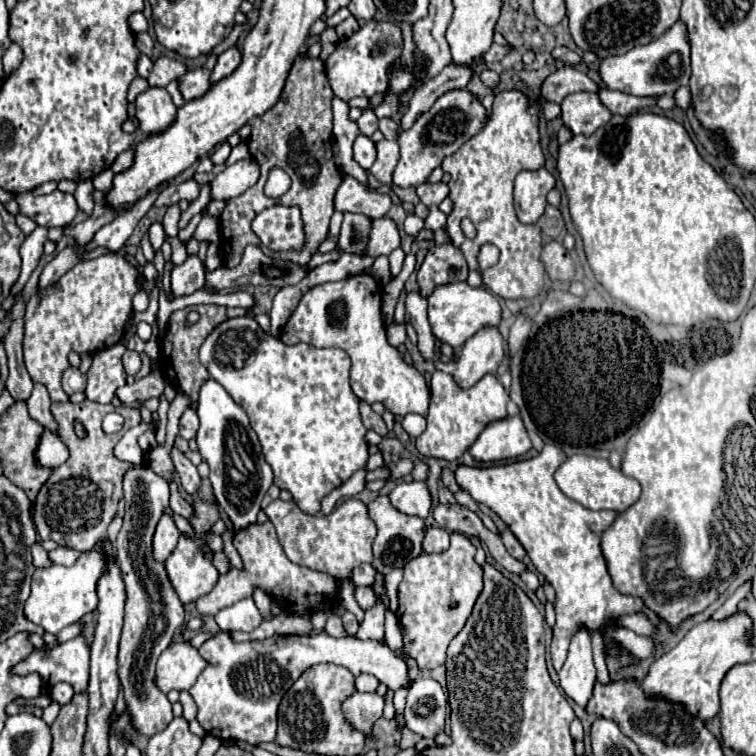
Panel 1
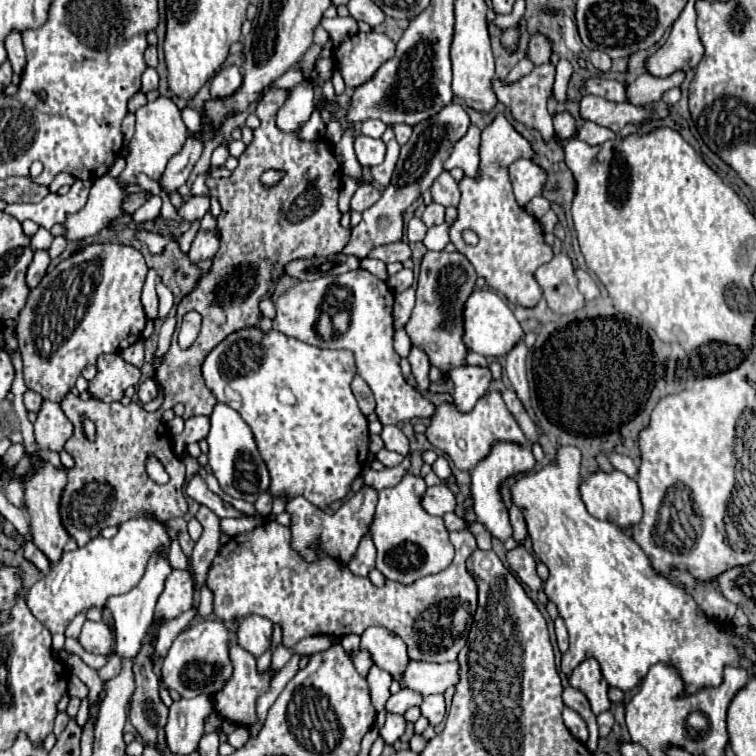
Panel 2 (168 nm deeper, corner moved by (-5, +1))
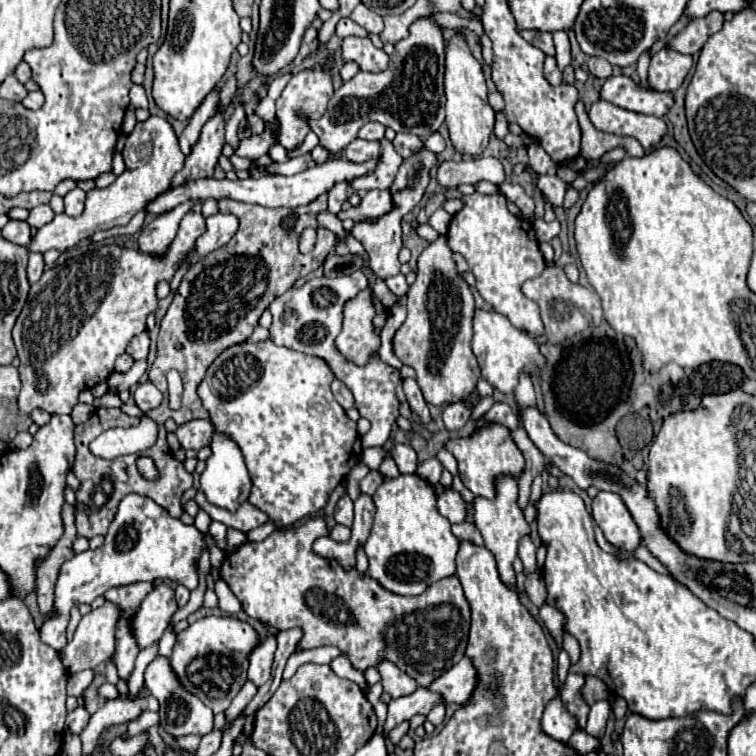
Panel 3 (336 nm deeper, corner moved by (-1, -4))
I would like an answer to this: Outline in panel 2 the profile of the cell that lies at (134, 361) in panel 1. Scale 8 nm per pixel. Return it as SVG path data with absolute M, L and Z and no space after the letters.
M142 339L136 341L136 343L130 345L128 349L124 349L120 355L122 355L122 359L126 359L128 363L132 363L132 365L136 365L136 367L142 367L142 363L144 363L144 341L142 341Z

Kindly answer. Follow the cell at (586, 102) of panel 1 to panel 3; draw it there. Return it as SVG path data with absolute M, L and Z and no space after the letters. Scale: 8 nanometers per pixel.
M606 100L594 102L588 108L588 116L598 130L618 136L632 136L644 146L644 150L654 148L666 134L666 124L662 118L630 112Z

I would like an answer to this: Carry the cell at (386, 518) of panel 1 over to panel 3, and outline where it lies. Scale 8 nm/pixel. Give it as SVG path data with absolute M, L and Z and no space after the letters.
M400 474L398 478L384 480L376 494L372 496L376 504L376 514L374 514L374 526L370 532L370 538L366 540L364 552L370 560L368 574L380 582L386 590L400 594L400 596L412 596L412 594L422 594L430 584L452 576L456 572L456 552L460 546L460 540L450 532L450 522L440 516L436 510L436 494L432 484L422 480L416 474Z

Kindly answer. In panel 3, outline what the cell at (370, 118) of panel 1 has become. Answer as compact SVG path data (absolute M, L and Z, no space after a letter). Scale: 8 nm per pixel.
M368 122L366 126L360 128L358 138L364 138L364 140L382 140L384 138L384 126L378 124L378 122Z

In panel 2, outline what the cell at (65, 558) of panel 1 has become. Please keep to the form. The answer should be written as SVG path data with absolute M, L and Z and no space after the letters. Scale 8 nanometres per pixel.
M28 541L28 549L24 551L24 559L28 559L40 573L44 573L46 575L46 571L50 569L50 561L46 559L46 555L32 543L32 541Z

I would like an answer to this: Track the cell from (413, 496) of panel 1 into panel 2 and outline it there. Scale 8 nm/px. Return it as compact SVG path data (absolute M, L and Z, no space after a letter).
M436 485L436 487L428 487L426 489L422 505L432 515L444 515L444 513L456 509L456 497L450 491L450 487Z

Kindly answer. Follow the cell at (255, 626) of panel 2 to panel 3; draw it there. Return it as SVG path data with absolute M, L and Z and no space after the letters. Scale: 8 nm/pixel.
M266 636L260 638L260 642L250 650L248 654L248 678L262 686L270 678L270 666L276 650L276 638Z

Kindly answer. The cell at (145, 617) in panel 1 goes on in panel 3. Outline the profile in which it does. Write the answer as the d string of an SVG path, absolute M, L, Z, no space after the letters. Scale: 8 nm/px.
M82 670L82 672L70 674L70 678L68 678L68 694L70 696L80 696L92 684L94 676L96 676L94 670Z

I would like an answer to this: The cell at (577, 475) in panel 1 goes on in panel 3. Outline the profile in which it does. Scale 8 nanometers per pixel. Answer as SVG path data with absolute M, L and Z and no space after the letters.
M598 492L592 500L592 518L602 528L608 542L620 548L620 558L630 558L630 552L640 544L638 526L616 492Z

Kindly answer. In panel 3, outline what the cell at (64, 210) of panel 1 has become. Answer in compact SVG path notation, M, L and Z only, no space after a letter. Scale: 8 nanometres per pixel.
M74 188L70 190L66 196L64 196L64 212L68 216L80 216L84 212L84 198L86 194L80 190L80 188Z

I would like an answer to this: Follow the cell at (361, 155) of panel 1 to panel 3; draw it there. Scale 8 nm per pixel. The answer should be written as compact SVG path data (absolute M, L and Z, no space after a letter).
M356 138L344 148L344 156L350 162L366 162L380 158L380 142L368 142L362 138Z

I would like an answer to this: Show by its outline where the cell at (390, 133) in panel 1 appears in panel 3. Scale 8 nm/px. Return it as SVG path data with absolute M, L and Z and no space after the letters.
M404 132L396 134L396 138L392 140L392 144L394 144L396 152L398 152L402 158L412 156L418 148L422 148L422 140L420 140L418 136L414 136L414 134L404 134Z

